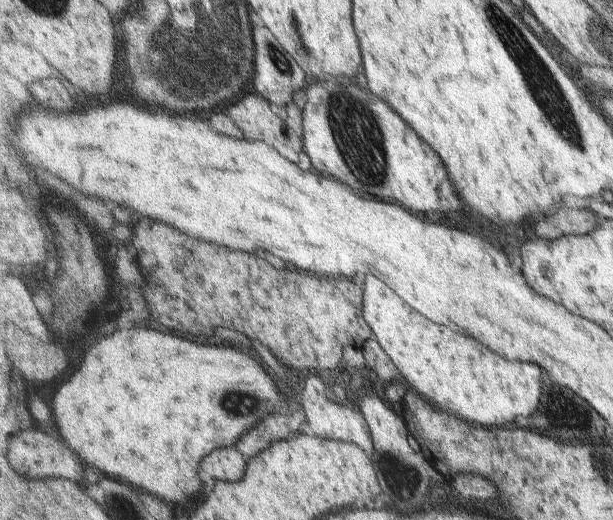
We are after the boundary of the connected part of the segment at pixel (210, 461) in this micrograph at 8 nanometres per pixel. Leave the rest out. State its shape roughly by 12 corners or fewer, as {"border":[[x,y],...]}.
{"border":[[238,447],[205,457],[203,469],[213,479],[239,481],[245,459]]}

